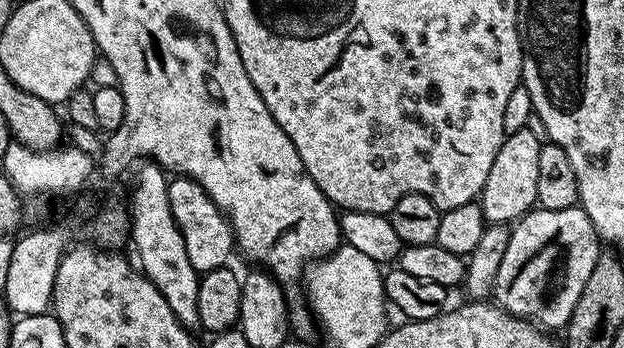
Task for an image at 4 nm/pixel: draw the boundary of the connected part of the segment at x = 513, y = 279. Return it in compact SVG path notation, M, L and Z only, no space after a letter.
M580 206L563 210L547 210L542 207L530 210L512 225L499 274L495 274L492 299L512 316L519 320L528 320L542 330L564 329L575 310L575 302L579 302L579 294L583 294L583 285L591 275L591 270L595 270L595 262L601 257L602 251L603 244L595 226L591 226L591 218L587 218Z

